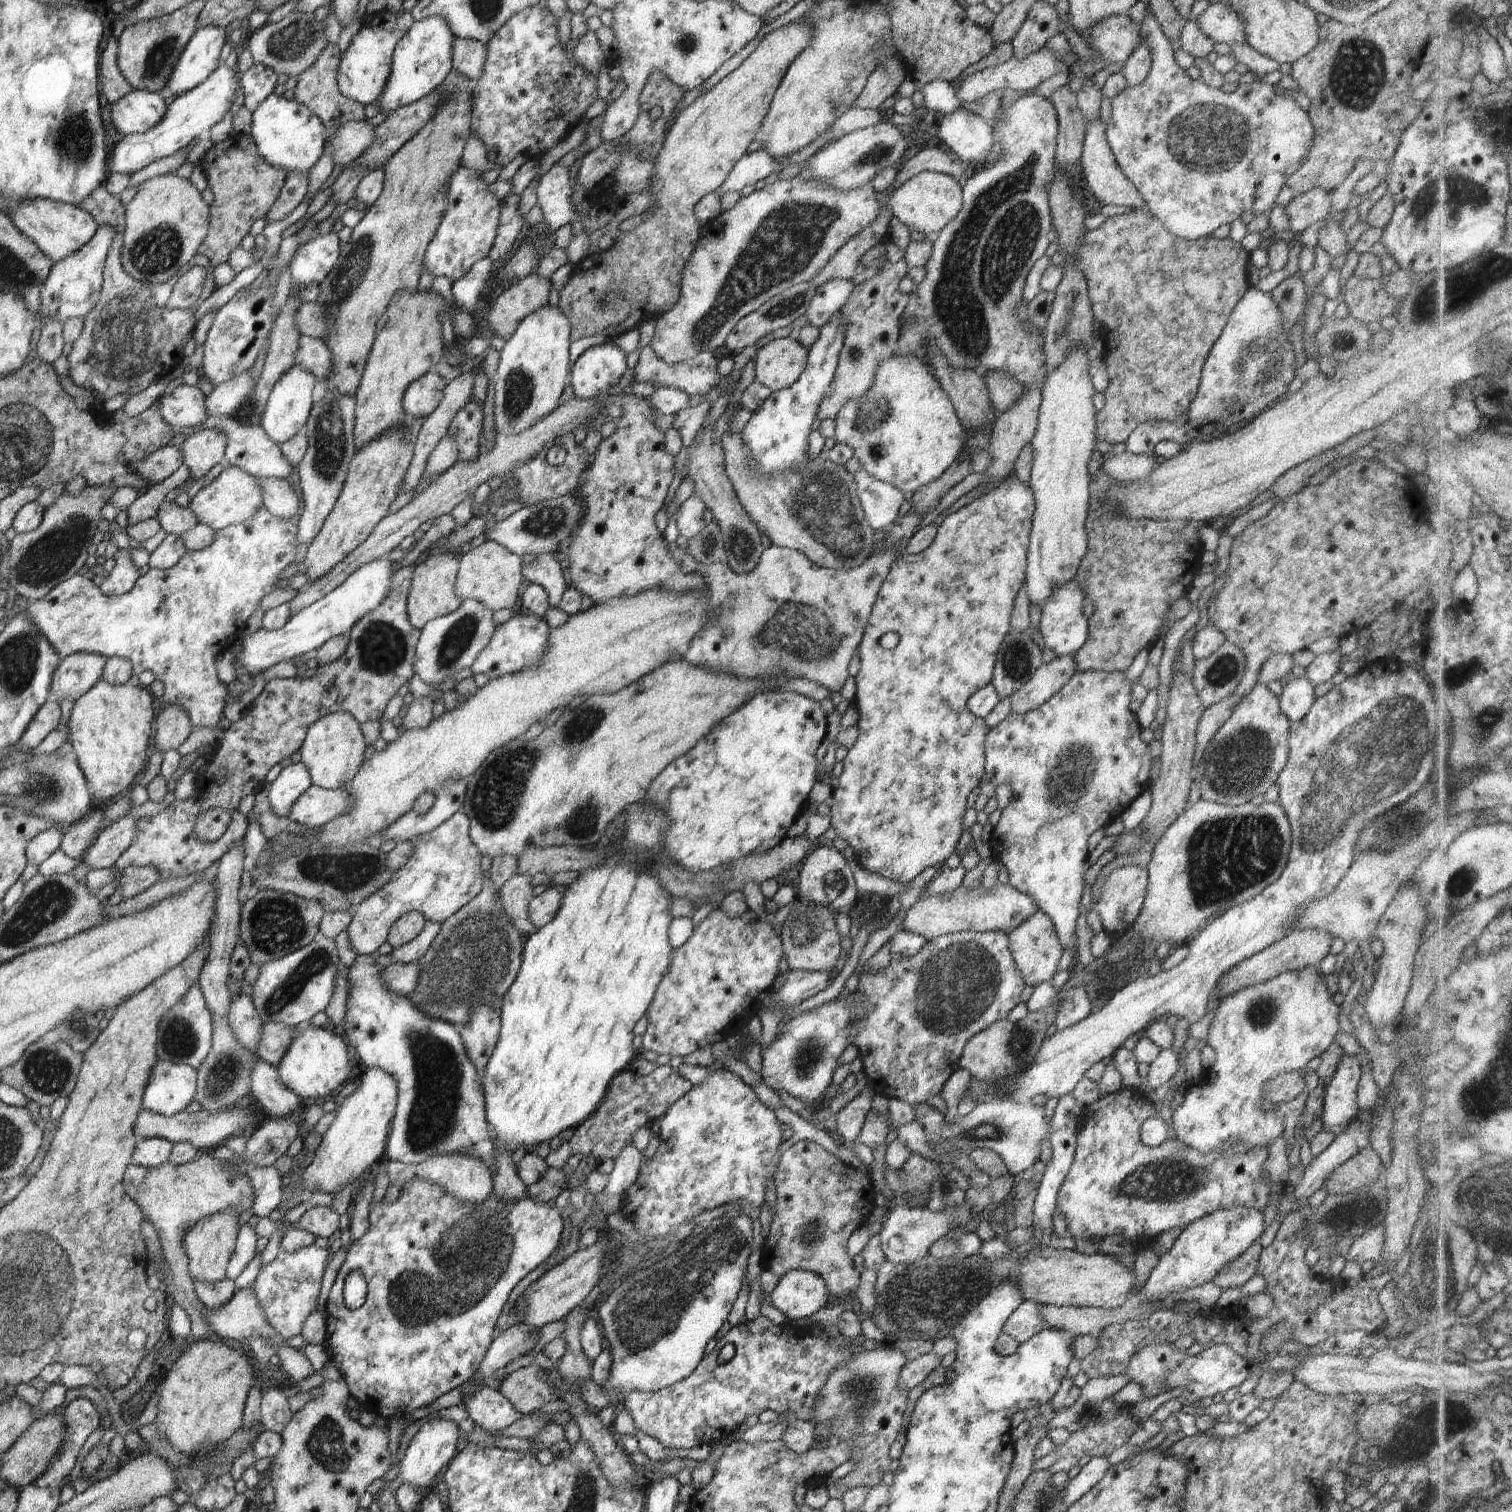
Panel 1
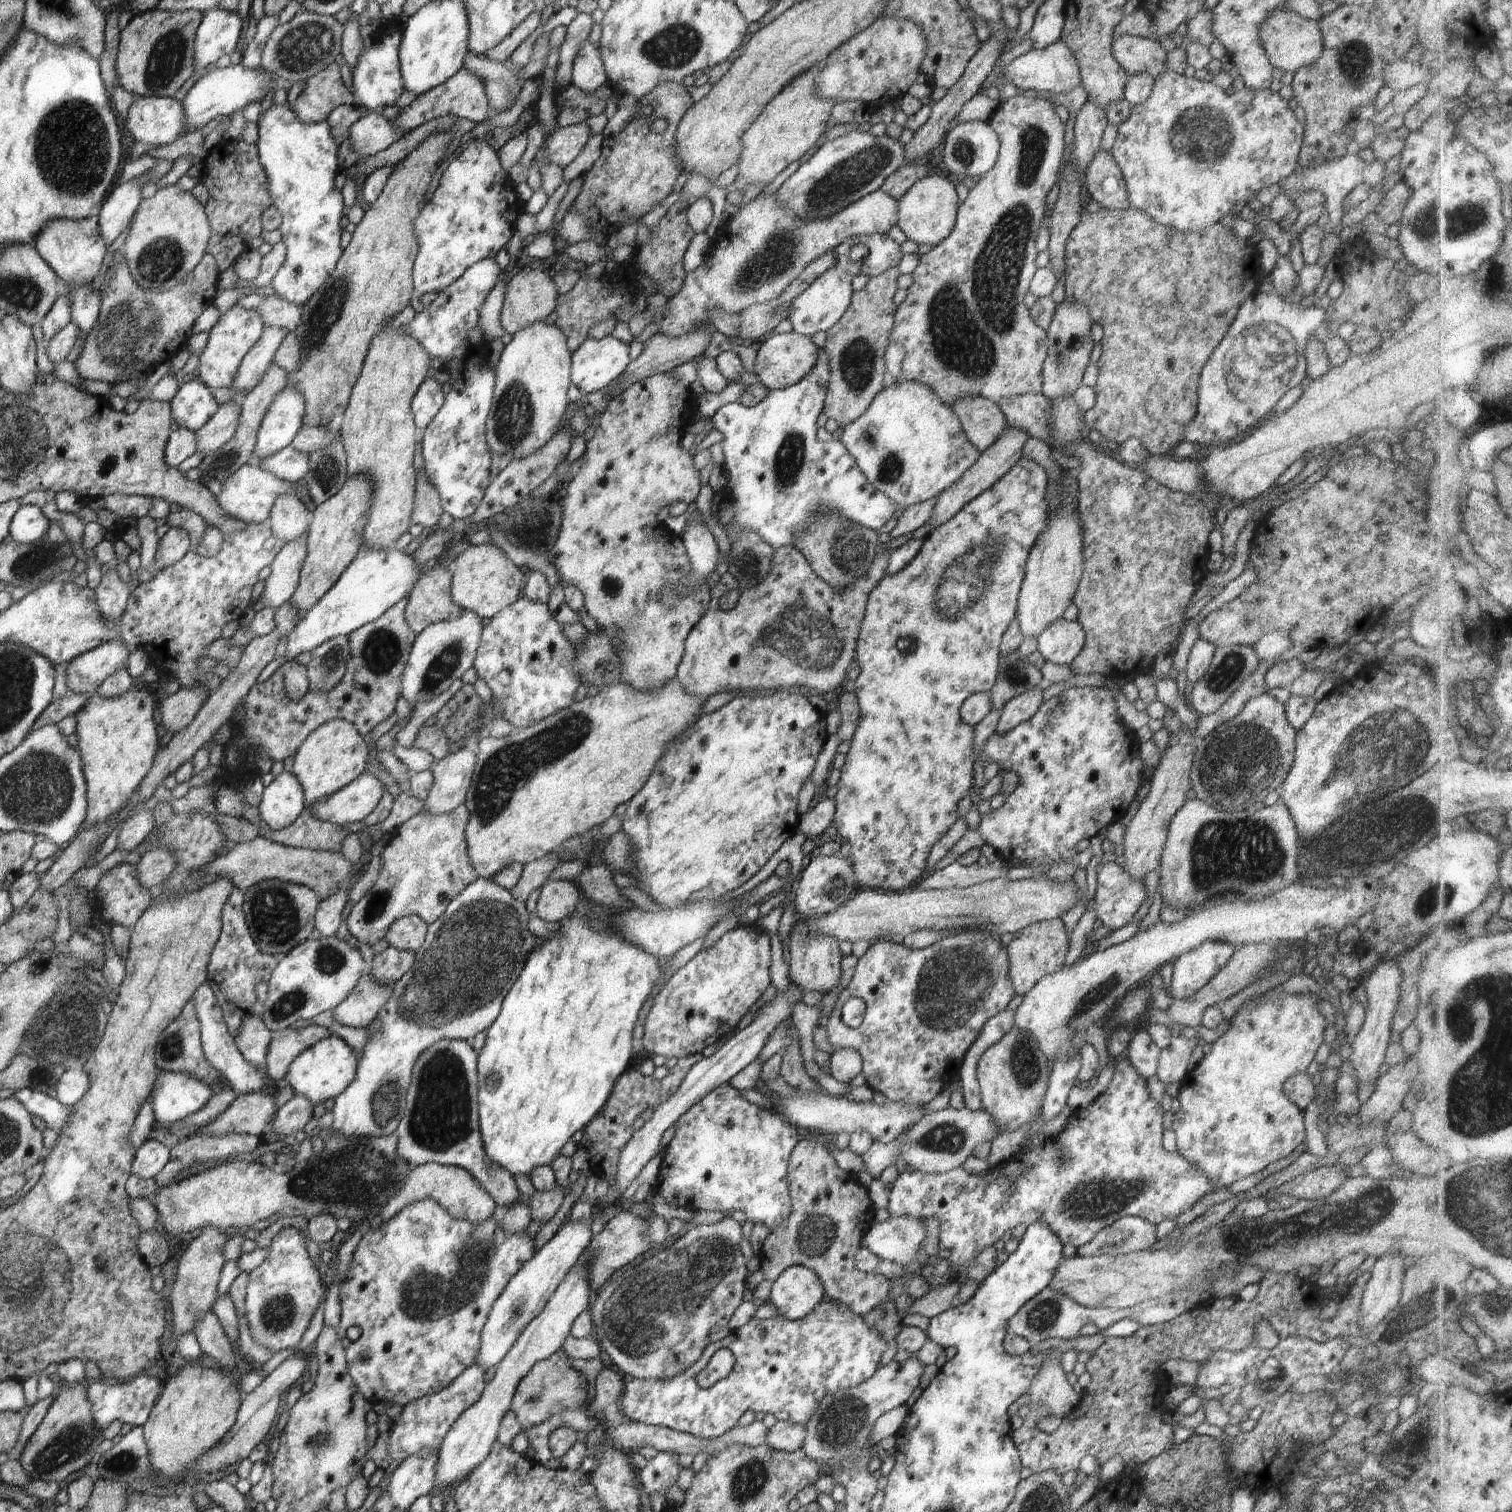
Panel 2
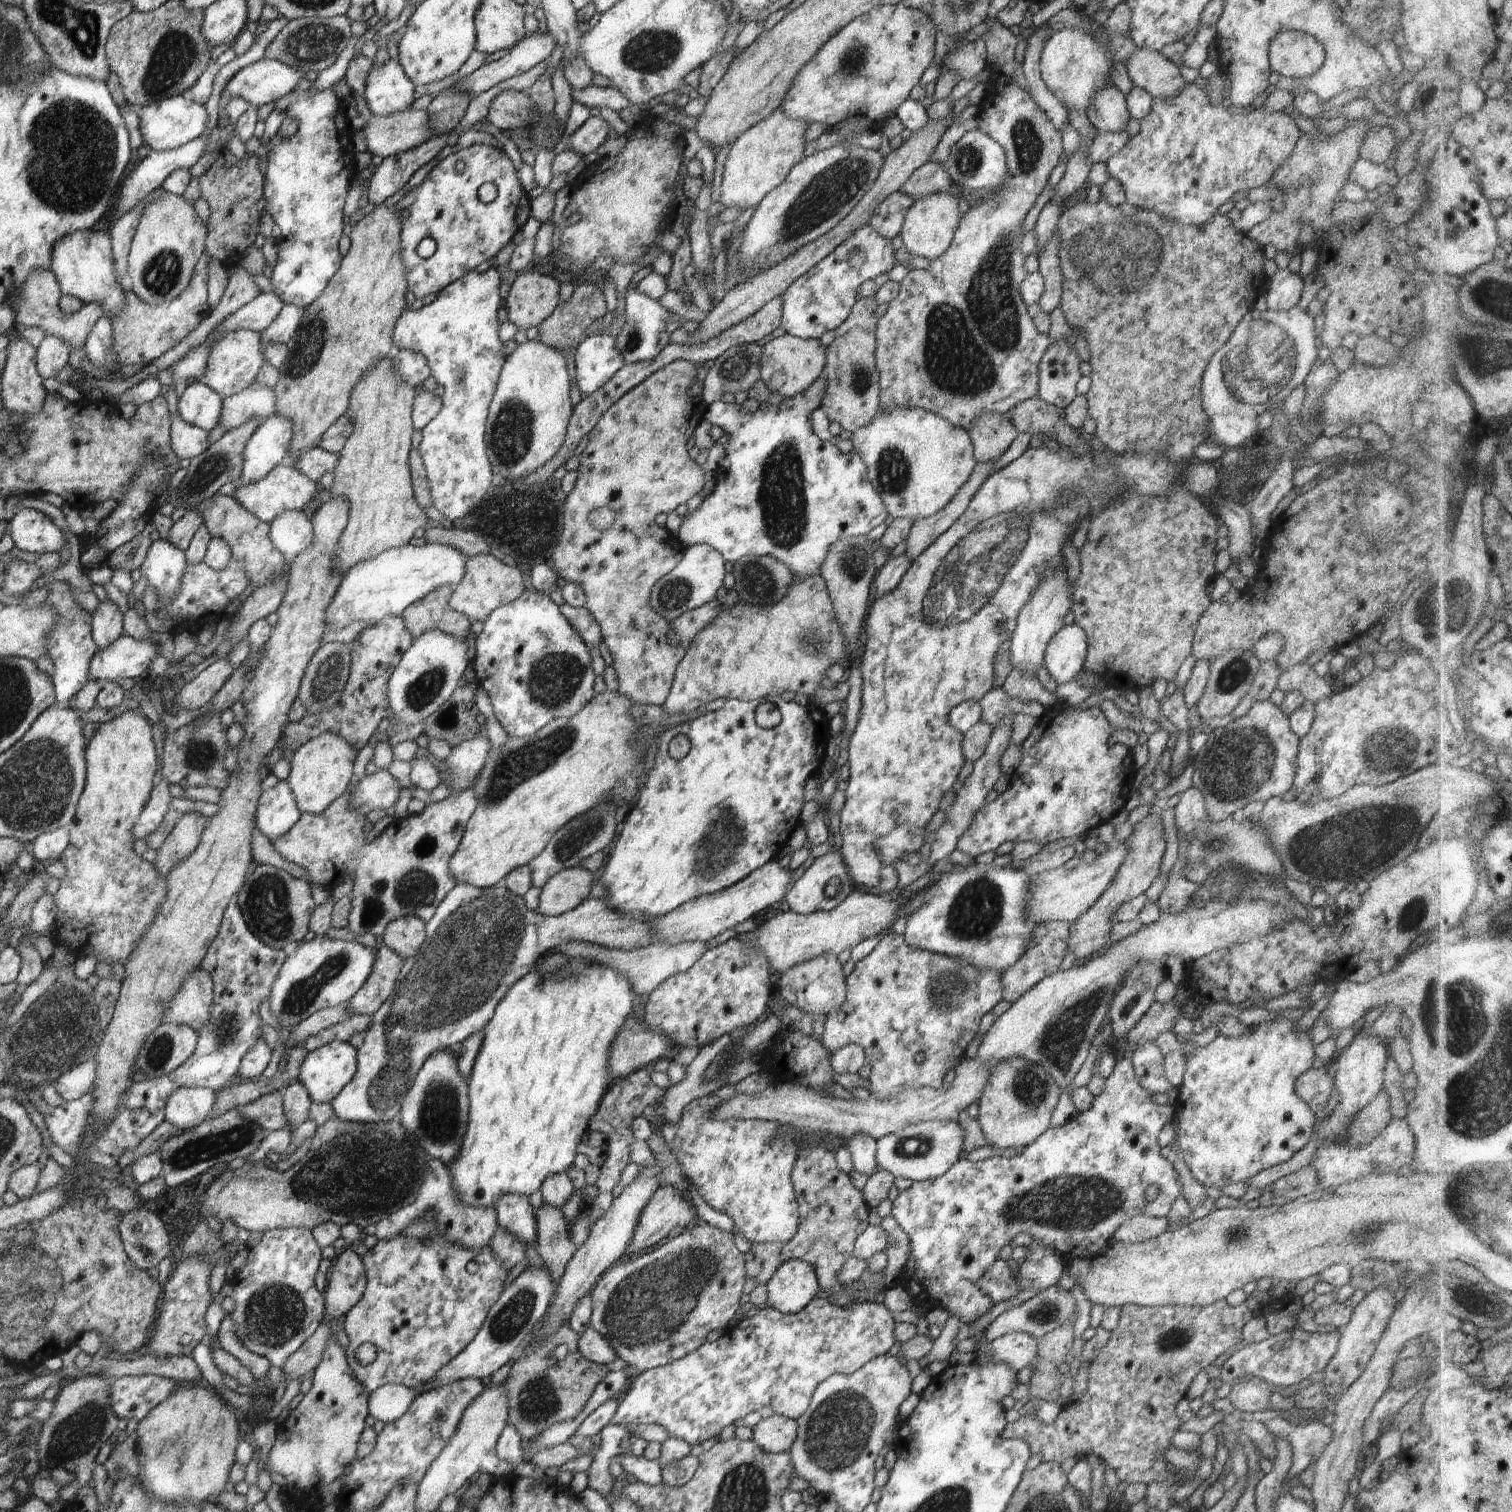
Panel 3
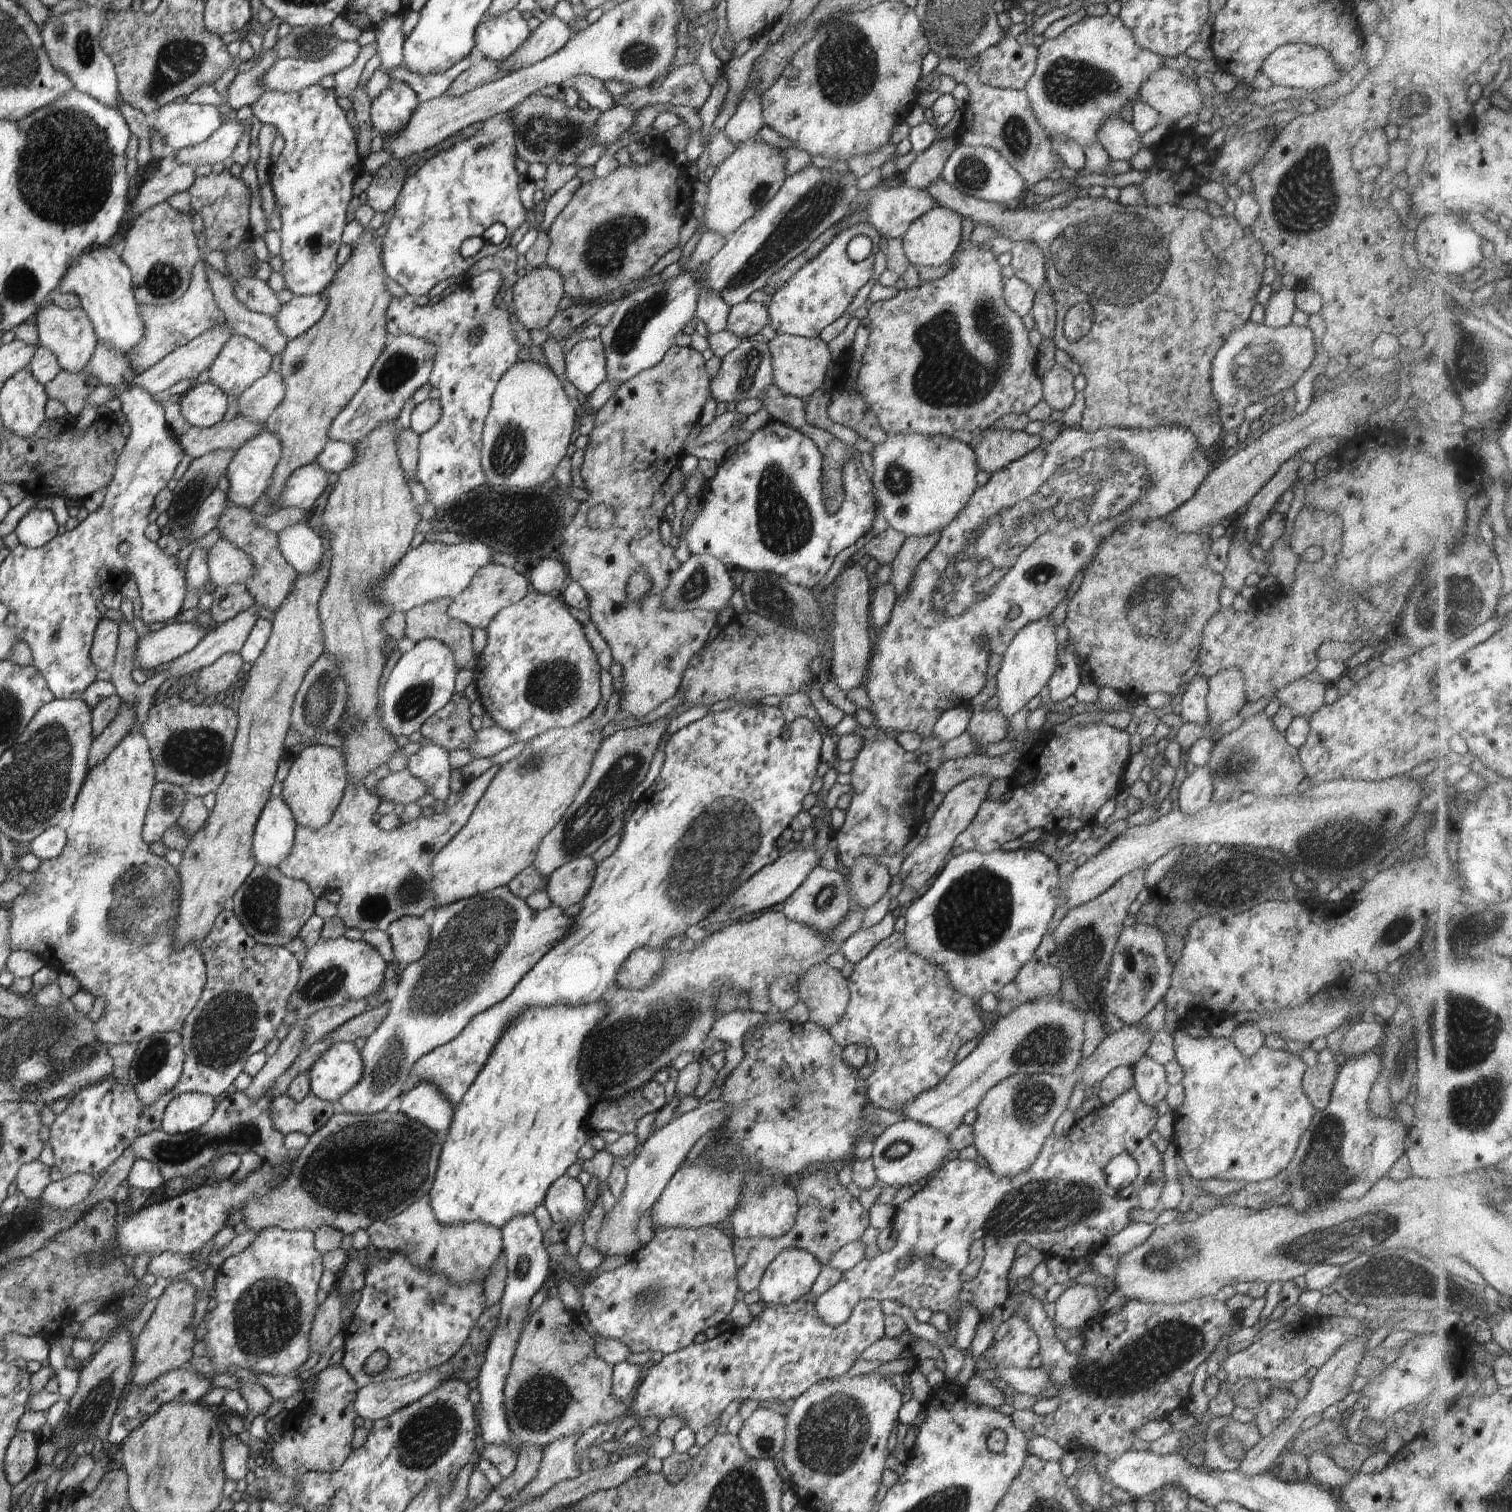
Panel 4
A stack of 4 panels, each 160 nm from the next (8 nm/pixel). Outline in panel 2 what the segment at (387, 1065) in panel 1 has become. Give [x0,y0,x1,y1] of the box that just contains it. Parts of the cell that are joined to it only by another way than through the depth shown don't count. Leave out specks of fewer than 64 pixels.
[394,1040,522,1206]

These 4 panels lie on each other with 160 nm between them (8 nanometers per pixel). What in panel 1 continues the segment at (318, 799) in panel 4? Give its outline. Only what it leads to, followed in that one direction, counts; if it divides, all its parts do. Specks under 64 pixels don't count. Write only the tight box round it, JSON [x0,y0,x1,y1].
[299,711,367,789]

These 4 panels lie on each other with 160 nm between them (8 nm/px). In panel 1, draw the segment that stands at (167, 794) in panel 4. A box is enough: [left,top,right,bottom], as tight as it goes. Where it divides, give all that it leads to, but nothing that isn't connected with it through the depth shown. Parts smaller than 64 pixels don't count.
[80,817,137,870]

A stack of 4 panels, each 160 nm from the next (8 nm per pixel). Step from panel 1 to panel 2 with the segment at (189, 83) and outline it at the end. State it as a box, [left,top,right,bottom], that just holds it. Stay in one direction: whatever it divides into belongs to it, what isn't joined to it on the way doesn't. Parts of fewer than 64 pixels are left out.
[193,8,242,72]

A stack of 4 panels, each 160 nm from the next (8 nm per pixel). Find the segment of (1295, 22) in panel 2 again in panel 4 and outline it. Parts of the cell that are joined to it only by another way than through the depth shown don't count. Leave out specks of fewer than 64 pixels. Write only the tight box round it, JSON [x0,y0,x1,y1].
[1261,43,1341,92]

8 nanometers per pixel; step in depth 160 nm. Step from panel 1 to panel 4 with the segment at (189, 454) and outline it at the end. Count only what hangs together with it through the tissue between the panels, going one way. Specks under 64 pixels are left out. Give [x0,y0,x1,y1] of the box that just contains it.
[234,372,285,425]

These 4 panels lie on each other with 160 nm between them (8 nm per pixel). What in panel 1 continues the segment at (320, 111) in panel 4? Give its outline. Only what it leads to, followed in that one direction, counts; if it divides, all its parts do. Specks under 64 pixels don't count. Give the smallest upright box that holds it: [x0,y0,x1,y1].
[251,93,340,288]

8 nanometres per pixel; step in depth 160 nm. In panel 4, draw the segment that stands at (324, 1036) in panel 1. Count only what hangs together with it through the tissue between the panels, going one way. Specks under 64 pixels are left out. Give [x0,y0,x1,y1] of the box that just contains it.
[307,1043,363,1101]

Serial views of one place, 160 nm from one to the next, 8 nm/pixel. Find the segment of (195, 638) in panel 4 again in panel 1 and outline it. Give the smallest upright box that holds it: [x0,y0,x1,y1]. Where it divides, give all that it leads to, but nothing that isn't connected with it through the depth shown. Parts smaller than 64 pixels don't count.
[50,653,106,701]

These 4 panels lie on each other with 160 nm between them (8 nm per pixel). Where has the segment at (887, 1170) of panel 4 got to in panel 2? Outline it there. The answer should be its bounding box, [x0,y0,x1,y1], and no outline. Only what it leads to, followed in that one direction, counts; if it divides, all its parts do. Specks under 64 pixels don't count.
[861,1108,1002,1179]

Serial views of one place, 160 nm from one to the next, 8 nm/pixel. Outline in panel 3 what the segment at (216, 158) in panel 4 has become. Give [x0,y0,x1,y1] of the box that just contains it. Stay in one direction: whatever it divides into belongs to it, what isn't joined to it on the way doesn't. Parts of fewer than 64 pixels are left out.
[113,136,209,221]

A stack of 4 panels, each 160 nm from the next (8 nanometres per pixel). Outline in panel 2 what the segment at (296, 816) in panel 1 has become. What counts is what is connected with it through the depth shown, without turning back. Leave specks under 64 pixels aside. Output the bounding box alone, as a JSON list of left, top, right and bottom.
[305,771,382,825]

